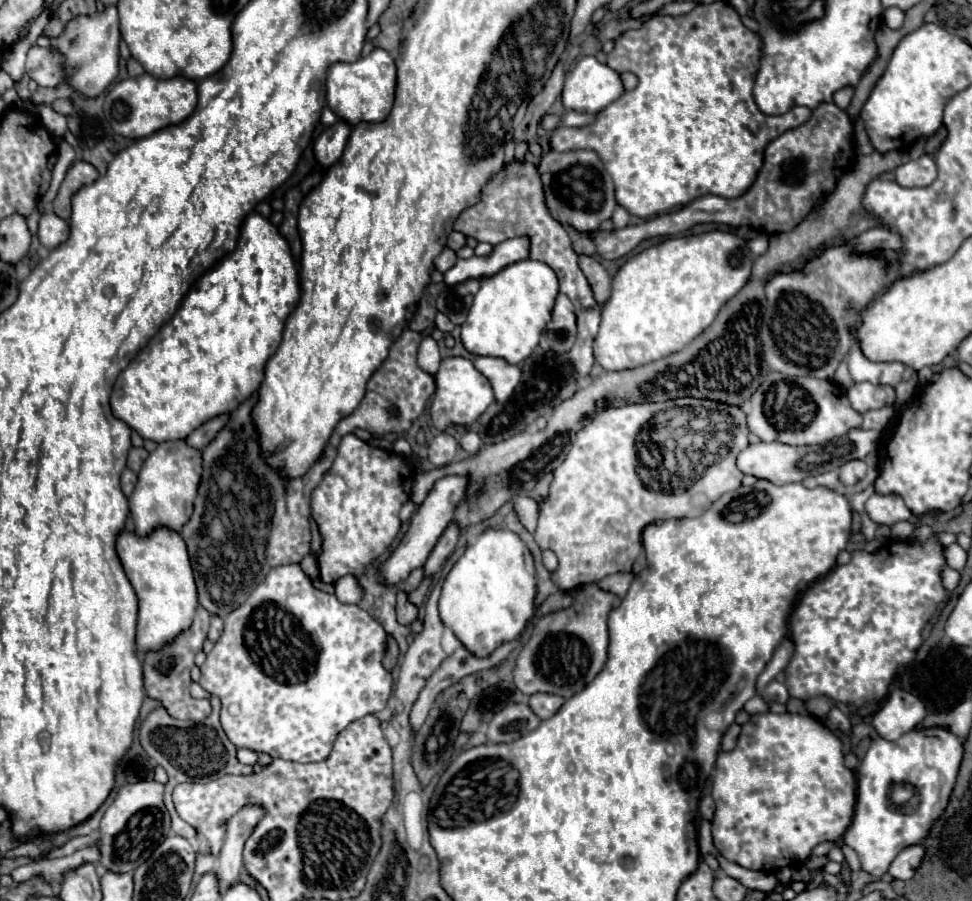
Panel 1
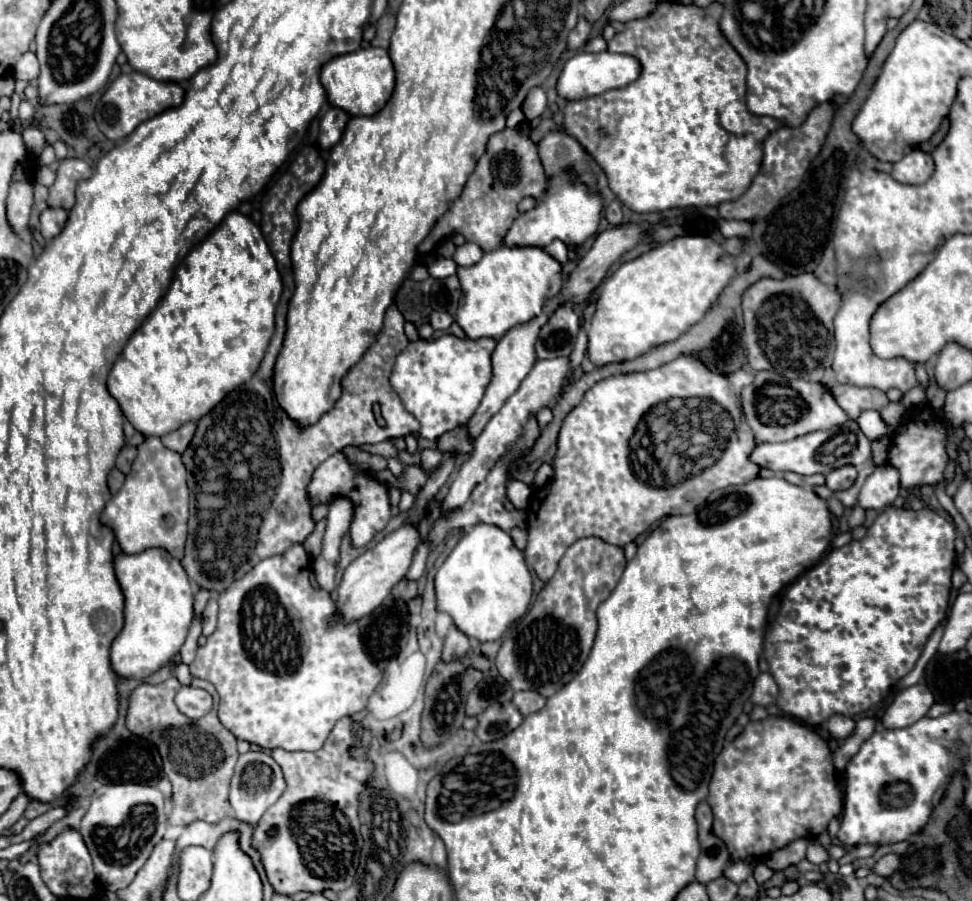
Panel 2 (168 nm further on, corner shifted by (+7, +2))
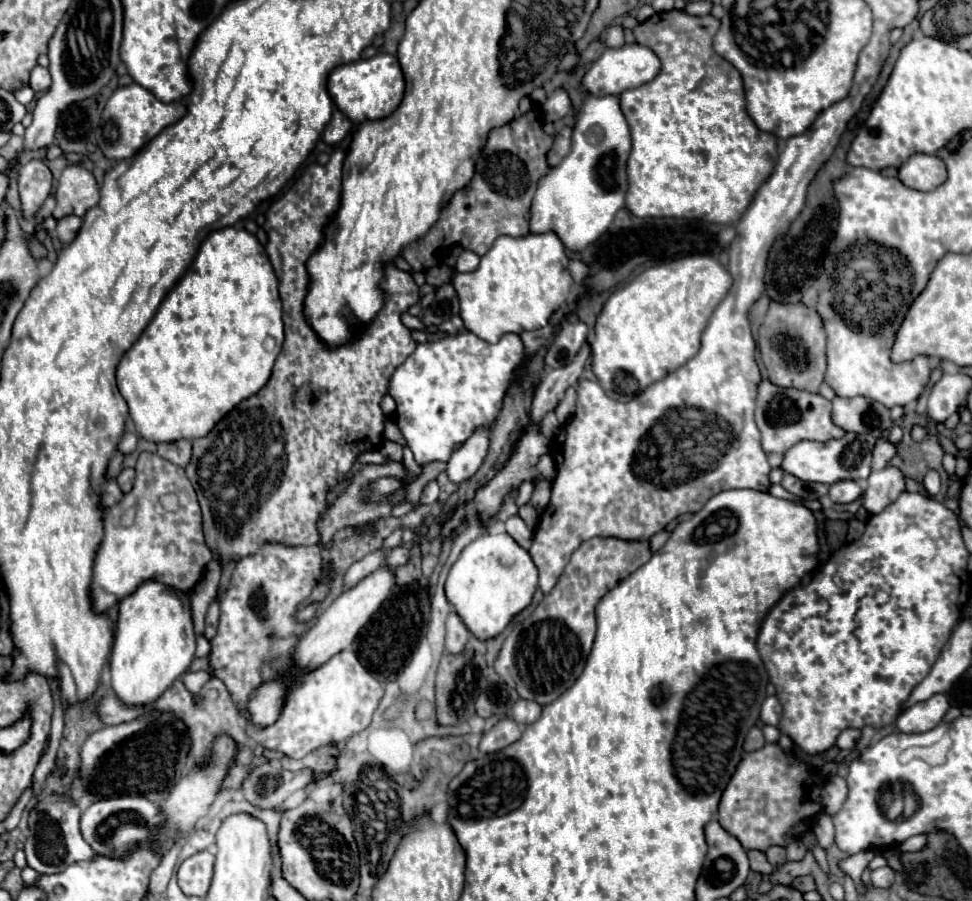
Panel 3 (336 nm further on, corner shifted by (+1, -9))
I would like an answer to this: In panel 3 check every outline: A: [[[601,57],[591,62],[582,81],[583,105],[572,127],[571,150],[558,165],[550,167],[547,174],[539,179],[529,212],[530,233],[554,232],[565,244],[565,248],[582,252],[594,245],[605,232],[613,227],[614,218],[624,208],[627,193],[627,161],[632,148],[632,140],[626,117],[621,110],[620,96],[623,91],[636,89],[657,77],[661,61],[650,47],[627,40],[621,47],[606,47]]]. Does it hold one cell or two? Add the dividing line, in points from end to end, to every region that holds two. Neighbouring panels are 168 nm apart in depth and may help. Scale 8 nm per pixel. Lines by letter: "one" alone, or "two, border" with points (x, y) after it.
A: two, border (584, 94), (590, 92), (598, 95), (617, 94), (619, 96)

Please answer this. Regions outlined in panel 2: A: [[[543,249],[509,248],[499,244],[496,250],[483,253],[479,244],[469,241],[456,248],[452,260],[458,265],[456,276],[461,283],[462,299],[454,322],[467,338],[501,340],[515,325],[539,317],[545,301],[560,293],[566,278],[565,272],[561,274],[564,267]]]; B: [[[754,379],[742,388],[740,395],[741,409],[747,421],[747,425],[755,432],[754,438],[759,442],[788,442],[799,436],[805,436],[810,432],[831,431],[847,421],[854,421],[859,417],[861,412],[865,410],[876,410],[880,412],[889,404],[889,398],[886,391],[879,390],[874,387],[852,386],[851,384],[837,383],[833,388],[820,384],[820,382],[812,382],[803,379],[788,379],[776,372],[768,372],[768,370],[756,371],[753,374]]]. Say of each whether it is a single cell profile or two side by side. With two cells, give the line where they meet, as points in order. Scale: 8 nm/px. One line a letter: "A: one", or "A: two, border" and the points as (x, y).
A: two, border (484, 253), (475, 263), (458, 267)
B: two, border (830, 389), (829, 391), (836, 403), (850, 418)

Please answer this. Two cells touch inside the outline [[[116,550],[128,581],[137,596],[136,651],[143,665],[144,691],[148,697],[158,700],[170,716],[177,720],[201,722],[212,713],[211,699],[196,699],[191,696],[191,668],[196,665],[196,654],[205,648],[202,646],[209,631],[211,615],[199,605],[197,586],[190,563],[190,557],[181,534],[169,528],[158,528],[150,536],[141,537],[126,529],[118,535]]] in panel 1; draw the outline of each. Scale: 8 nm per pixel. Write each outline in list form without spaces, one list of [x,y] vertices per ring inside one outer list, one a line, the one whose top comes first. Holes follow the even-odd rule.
[[[158,528],[146,537],[138,536],[132,530],[126,529],[118,535],[115,545],[126,577],[137,596],[139,608],[137,611],[136,651],[138,651],[139,657],[143,657],[147,652],[161,650],[163,646],[172,643],[180,633],[191,626],[199,605],[194,573],[181,534],[169,530],[169,528]]]
[[[198,605],[194,621],[184,632],[180,633],[172,643],[163,646],[161,650],[147,652],[141,657],[143,665],[144,691],[148,697],[158,700],[170,716],[177,720],[201,722],[212,713],[211,699],[196,699],[191,696],[191,668],[196,665],[196,654],[205,648],[202,646],[209,631],[211,615],[206,608]]]

